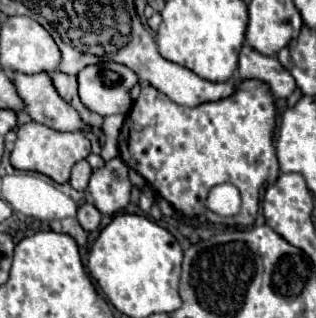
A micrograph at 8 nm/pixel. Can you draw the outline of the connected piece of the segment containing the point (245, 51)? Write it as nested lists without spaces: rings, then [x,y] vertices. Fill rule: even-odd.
[[[249,46],[241,48],[239,54],[239,76],[241,80],[261,80],[269,86],[271,96],[275,98],[289,98],[295,90],[295,80],[285,72],[277,58],[263,56]]]

